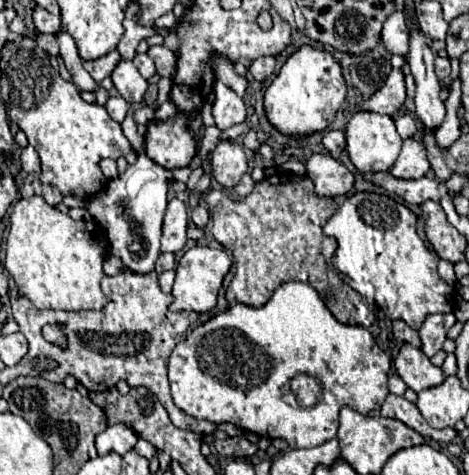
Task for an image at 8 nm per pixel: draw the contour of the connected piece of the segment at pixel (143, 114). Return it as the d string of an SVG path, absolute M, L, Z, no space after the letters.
M143 106L143 108L139 108L139 110L133 112L133 120L135 120L137 126L139 126L139 124L145 124L145 126L147 126L153 118L155 118L155 112L153 112L149 106Z

